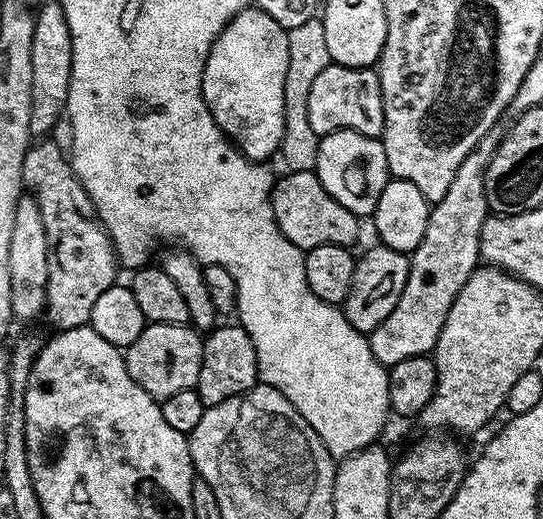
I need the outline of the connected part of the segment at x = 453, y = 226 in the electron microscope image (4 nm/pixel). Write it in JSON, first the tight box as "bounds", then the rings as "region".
{"bounds":[369,125,504,368],"region":[[[502,125],[489,128],[473,152],[461,160],[461,168],[457,168],[457,176],[453,176],[449,192],[445,192],[445,196],[431,206],[429,224],[425,224],[425,236],[421,236],[421,244],[417,244],[417,248],[409,255],[411,267],[405,292],[401,292],[397,308],[393,308],[393,312],[389,312],[389,316],[385,316],[383,323],[369,336],[373,356],[377,356],[382,366],[390,368],[409,357],[430,355],[434,351],[441,328],[445,328],[445,316],[449,316],[449,308],[453,308],[453,300],[457,300],[461,288],[465,288],[480,265],[479,237],[489,216],[485,172],[504,133]]]}

